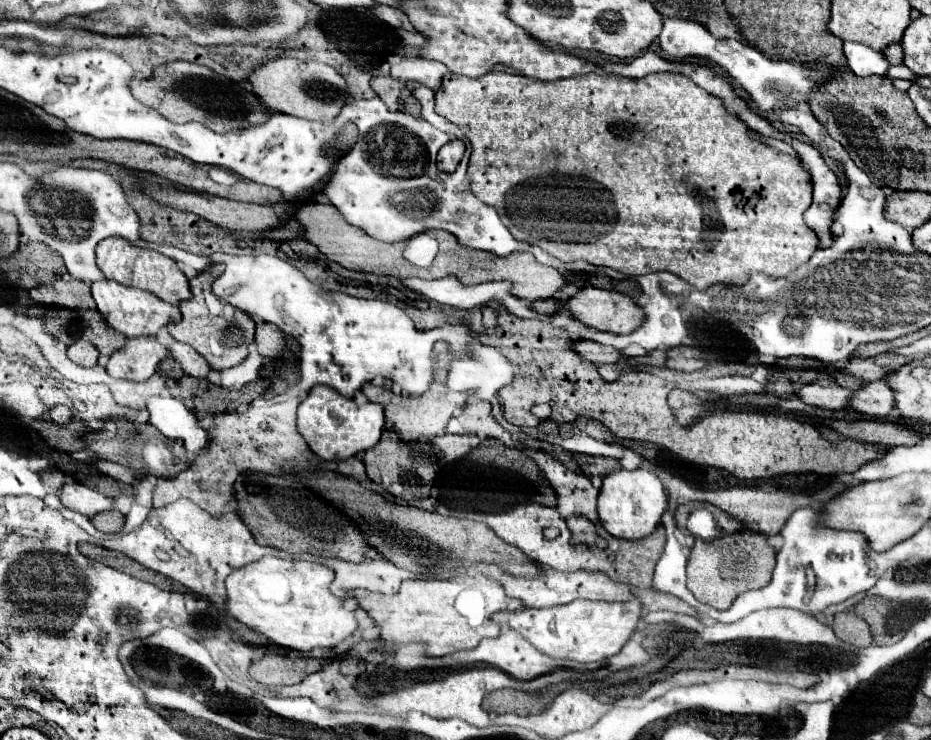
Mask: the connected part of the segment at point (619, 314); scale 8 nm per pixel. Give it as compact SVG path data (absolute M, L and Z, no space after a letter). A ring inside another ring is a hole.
M584 287L566 307L578 321L598 331L632 333L644 321L642 307L628 295L598 287Z

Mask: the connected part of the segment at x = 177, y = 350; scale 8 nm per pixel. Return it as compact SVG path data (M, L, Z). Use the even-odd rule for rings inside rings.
M174 343L170 347L170 355L182 365L184 373L190 377L206 377L210 373L210 365L204 357L198 355L190 345L186 343Z

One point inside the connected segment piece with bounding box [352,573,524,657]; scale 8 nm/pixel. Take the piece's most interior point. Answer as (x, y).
(449, 615)

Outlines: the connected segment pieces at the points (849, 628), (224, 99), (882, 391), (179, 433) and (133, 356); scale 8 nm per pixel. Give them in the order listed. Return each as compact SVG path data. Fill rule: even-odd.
M842 611L834 617L834 633L856 647L868 647L872 643L872 633L868 623L860 619L854 611Z
M172 61L154 69L152 79L130 83L136 99L156 109L172 123L198 121L216 133L230 133L236 129L256 127L268 121L268 107L260 103L260 97L254 95L248 83L236 83L228 77L214 73L212 69L188 61Z
M886 379L866 383L852 399L850 407L870 415L870 417L888 417L896 413L896 391L888 387Z
M154 395L146 403L150 413L150 423L168 439L180 439L186 451L198 453L206 447L208 437L202 427L198 427L196 415L186 409L186 405L170 395Z
M136 337L128 339L120 351L114 351L106 363L106 371L114 379L128 381L148 381L158 363L168 357L168 347L158 343L156 337Z

